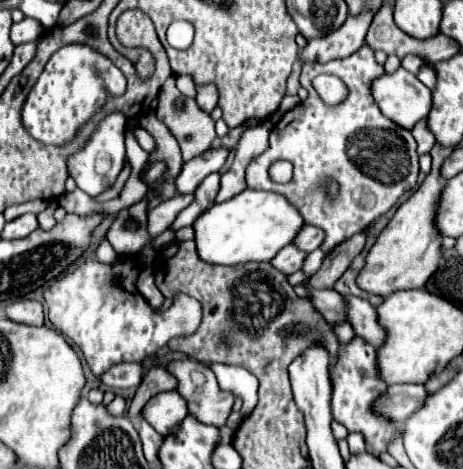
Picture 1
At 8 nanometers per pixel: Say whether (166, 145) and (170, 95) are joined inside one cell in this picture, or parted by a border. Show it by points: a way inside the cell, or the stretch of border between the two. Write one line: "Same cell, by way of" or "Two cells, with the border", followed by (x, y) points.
Two cells, with the border (154, 110), (157, 117), (171, 130), (174, 138), (177, 138), (184, 162)

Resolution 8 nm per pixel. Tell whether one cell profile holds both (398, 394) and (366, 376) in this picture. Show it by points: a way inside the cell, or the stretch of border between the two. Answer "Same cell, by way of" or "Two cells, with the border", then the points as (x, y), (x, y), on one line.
Two cells, with the border (390, 386), (389, 390), (380, 399), (375, 401), (374, 410), (377, 410), (386, 418), (403, 425)

